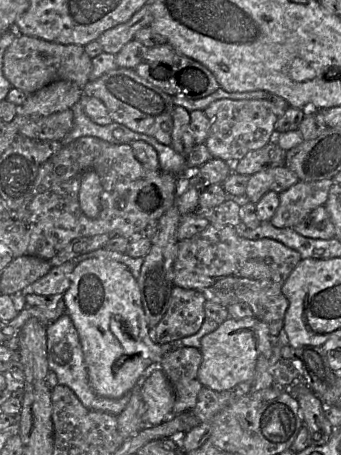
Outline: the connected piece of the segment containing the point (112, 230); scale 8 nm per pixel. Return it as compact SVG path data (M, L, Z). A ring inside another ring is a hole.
M83 136L80 137L73 142L64 145L61 150L59 150L56 154L54 154L50 159L44 162L38 169L37 177L34 183L33 191L30 197L24 202L24 204L17 210L19 214L22 215L22 218L27 224L28 229L28 247L27 254L39 257L45 260L50 260L53 258L58 252L63 250L71 241L87 236L95 236L101 234L111 234L113 236L122 236L128 239L133 239L139 235L143 235L145 228L148 224L153 220L158 220L170 207L176 204L178 197L176 195L176 186L178 183L178 178L172 174L166 173L164 171L159 170L150 170L145 167L138 159L135 157L133 149L130 144L111 144L102 139L92 137L92 136ZM87 171L95 171L101 180L102 183L102 193L100 196L101 202L101 210L99 215L94 218L88 218L81 210L79 204L79 189L80 189L80 180L82 175Z

